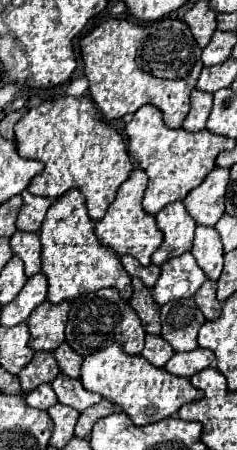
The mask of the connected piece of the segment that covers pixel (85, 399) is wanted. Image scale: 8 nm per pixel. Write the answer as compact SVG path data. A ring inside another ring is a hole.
M57 375L57 379L53 381L53 391L59 399L59 403L63 405L69 405L73 409L77 409L79 413L95 403L101 401L99 393L89 393L87 389L83 389L81 381L79 379L71 379L71 377L63 377L63 375Z

